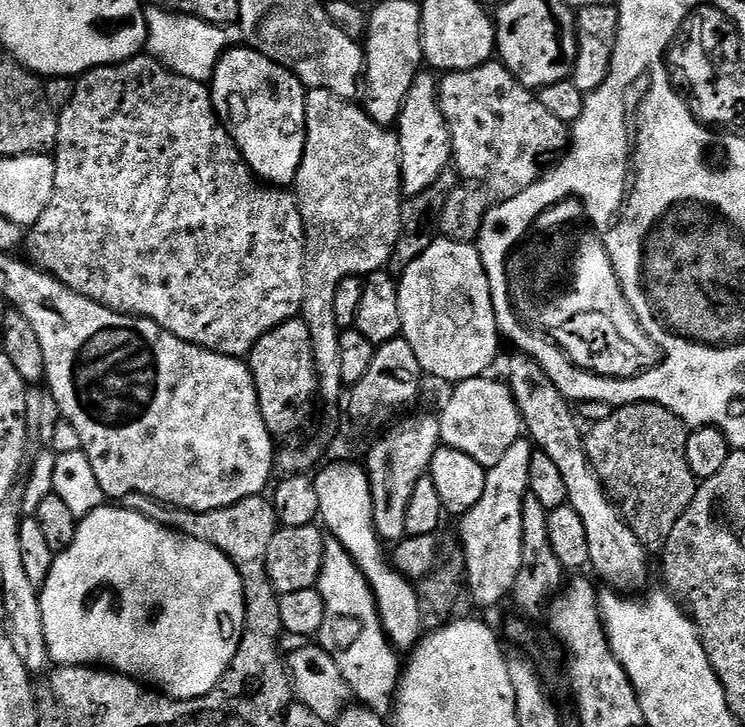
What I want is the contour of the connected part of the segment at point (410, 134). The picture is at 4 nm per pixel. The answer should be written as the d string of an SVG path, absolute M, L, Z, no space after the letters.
M431 71L417 72L404 99L398 121L400 138L400 190L405 197L417 196L441 183L444 167L452 164L452 139L440 109L438 80Z

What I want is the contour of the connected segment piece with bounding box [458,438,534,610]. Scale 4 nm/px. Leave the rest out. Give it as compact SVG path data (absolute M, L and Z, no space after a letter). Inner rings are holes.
M521 438L502 454L494 467L487 469L488 477L482 498L464 516L459 517L460 540L464 543L462 567L466 592L480 610L497 607L500 599L511 593L514 578L522 564L524 515L522 509L528 492L528 470L534 451L527 439Z

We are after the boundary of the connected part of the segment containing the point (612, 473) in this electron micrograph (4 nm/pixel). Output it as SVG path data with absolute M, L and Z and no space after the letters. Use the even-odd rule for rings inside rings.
M622 404L613 407L610 418L597 420L589 428L592 429L589 432L587 429L584 436L584 450L609 500L620 509L620 515L645 548L663 549L670 538L670 530L674 530L678 518L690 506L698 487L696 475L686 462L689 429L683 420L660 404Z

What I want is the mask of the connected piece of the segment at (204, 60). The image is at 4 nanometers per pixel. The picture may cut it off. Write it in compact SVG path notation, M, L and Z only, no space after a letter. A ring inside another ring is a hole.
M149 7L146 15L148 17L147 51L164 67L191 80L211 81L212 71L220 61L221 54L227 52L230 46L239 45L242 40L239 27L208 24L199 16L186 16L179 12L154 7Z

